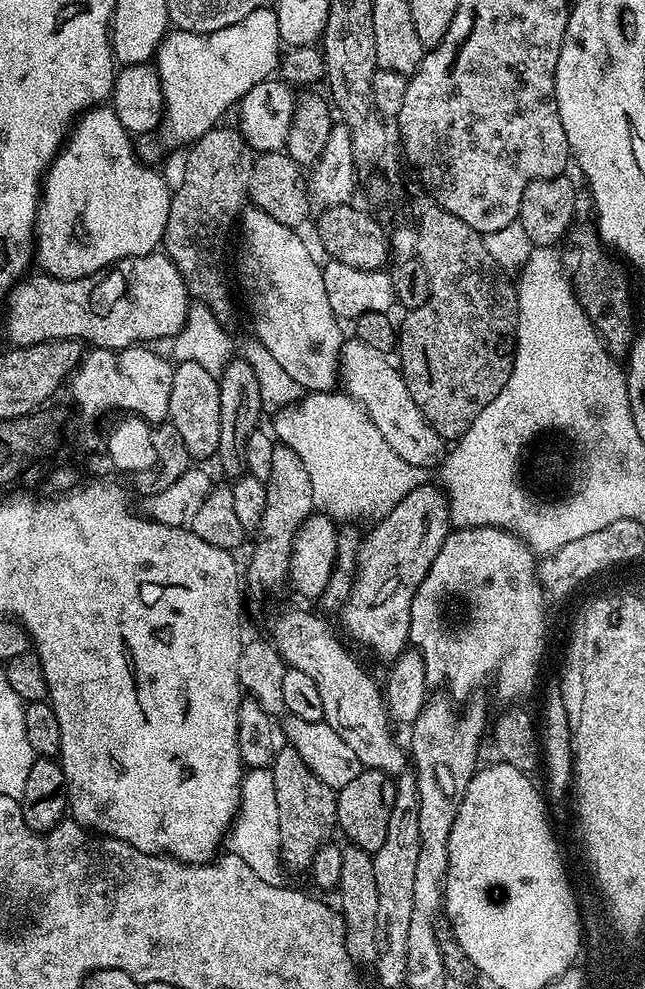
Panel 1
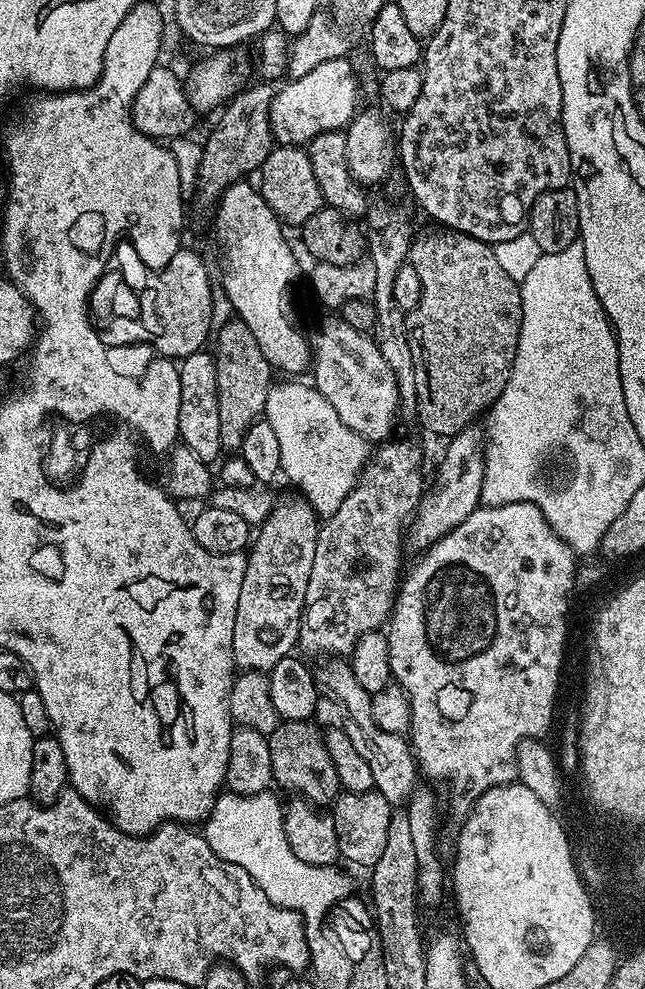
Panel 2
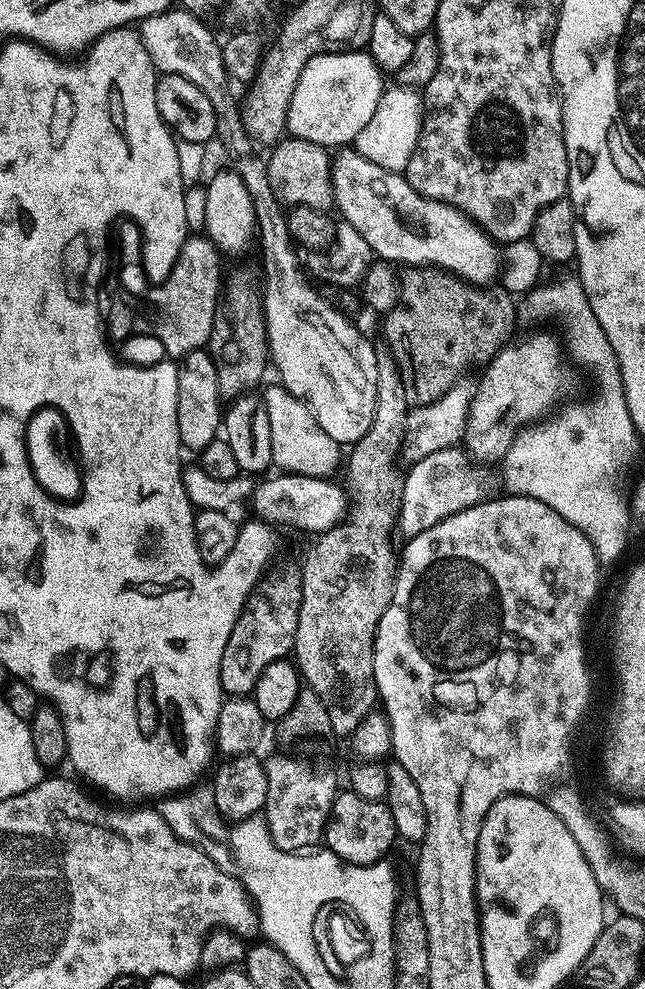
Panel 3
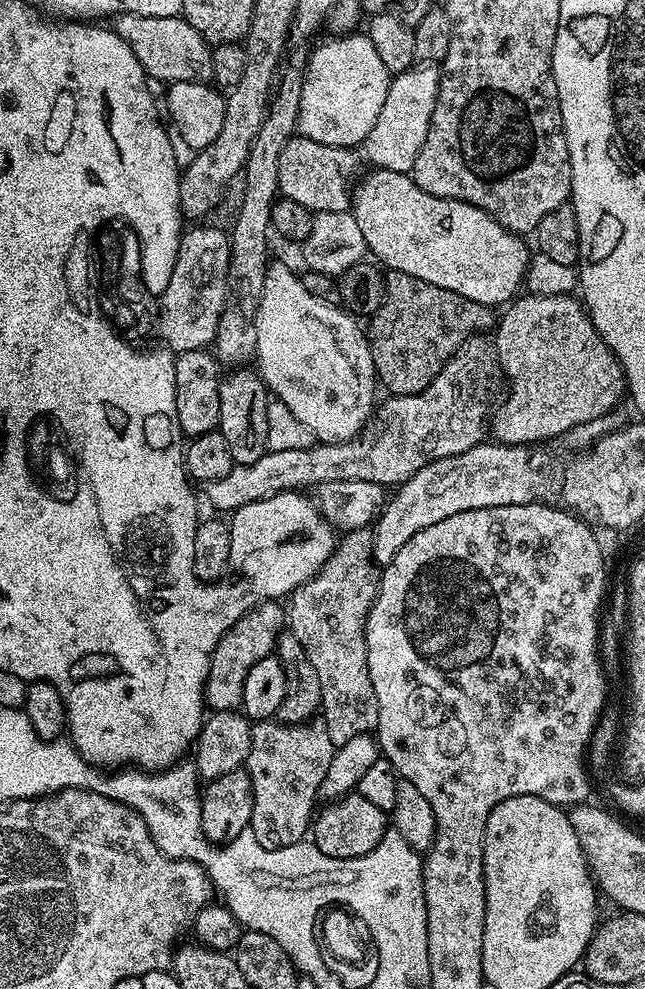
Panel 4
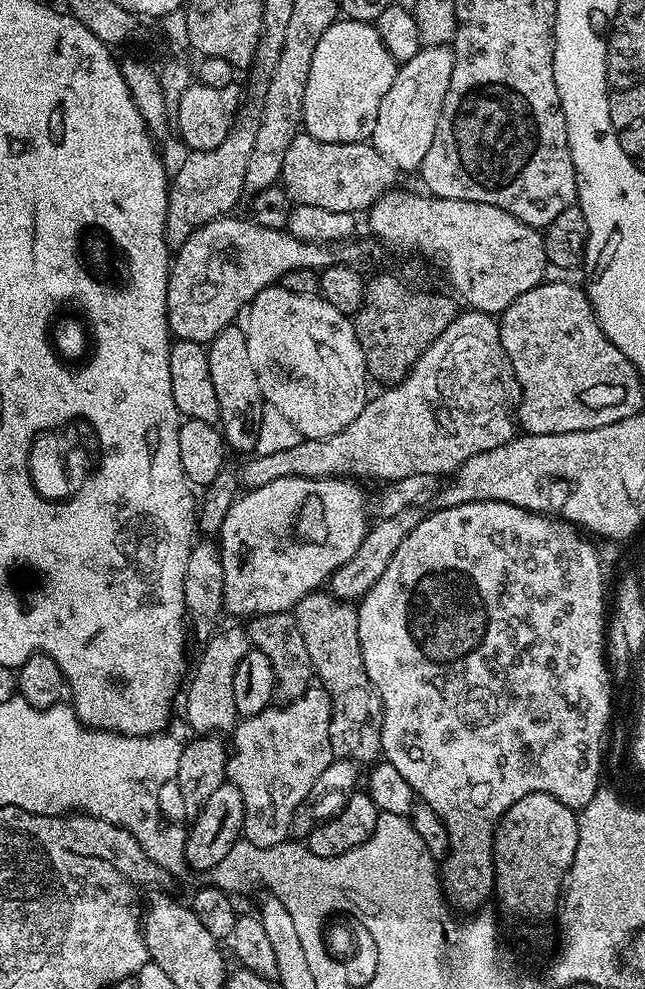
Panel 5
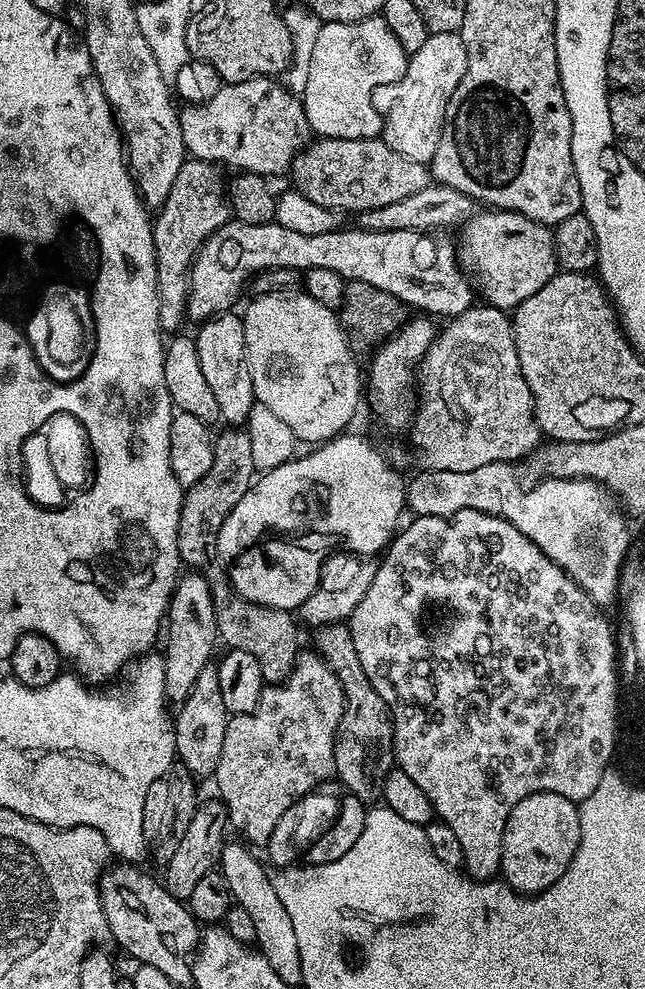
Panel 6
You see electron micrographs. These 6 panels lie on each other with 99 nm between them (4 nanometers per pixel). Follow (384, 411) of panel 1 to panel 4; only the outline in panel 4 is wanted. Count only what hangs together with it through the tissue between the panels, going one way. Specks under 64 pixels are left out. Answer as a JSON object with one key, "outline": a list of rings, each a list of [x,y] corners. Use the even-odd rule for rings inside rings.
{"outline":[[[269,263],[256,319],[258,342],[254,364],[269,393],[286,405],[290,414],[294,414],[294,418],[306,426],[312,437],[325,444],[340,444],[360,435],[377,403],[378,381],[372,347],[368,345],[365,329],[356,324],[359,324],[357,317],[343,307],[309,294],[306,286],[302,286],[300,276],[292,273],[286,265]]]}

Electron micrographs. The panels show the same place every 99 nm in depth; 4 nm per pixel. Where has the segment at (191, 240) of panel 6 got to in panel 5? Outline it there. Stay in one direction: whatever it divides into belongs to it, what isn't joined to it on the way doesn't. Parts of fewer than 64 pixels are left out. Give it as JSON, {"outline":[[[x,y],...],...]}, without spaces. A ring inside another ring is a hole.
{"outline":[[[245,103],[237,111],[232,128],[214,146],[205,152],[187,153],[188,157],[180,164],[180,169],[174,172],[168,189],[168,213],[166,214],[166,230],[169,249],[180,248],[190,234],[194,234],[202,225],[211,220],[227,217],[232,207],[245,195],[246,162],[250,162],[250,150],[254,150],[254,138],[258,138],[261,105]]]}

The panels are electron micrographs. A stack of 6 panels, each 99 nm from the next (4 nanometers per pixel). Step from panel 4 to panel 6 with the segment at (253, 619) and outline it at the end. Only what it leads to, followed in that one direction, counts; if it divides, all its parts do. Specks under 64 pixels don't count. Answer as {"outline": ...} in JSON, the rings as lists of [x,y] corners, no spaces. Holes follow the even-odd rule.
{"outline":[[[209,666],[198,674],[198,682],[194,682],[192,693],[182,702],[180,713],[174,716],[174,739],[176,755],[180,762],[189,768],[189,773],[197,772],[200,776],[211,777],[218,766],[218,758],[222,758],[222,742],[226,738],[226,730],[230,713],[226,702],[222,700],[218,682],[218,672]]]}

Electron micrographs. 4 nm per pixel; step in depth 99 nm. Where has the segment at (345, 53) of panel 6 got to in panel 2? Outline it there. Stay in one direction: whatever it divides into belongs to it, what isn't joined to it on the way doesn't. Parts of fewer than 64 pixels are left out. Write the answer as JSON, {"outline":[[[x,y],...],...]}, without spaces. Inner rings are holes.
{"outline":[[[349,59],[331,60],[322,62],[322,66],[314,66],[310,74],[297,76],[287,81],[289,84],[277,91],[270,106],[270,126],[272,127],[272,138],[280,146],[306,146],[318,134],[323,132],[339,132],[347,129],[348,124],[356,117],[358,105],[362,100],[360,81],[356,71],[352,69]]]}

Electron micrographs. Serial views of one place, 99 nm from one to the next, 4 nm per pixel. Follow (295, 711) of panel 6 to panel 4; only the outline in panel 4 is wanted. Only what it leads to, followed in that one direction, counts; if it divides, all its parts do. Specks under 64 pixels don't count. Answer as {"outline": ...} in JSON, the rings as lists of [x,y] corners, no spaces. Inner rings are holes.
{"outline":[[[320,718],[306,724],[261,720],[251,725],[251,732],[252,745],[246,763],[254,794],[250,831],[258,838],[258,846],[266,850],[299,844],[309,835],[318,808],[319,787],[330,769],[334,753],[330,734],[326,734]]]}

